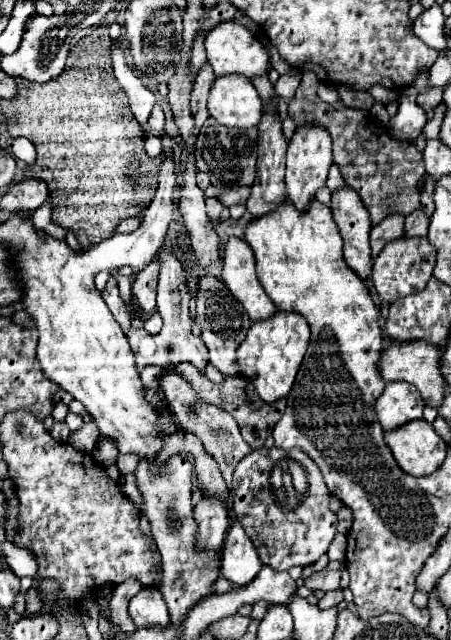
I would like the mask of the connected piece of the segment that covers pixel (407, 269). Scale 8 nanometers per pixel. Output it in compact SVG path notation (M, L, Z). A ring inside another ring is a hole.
M400 238L382 248L372 266L372 280L382 302L396 302L412 292L422 290L434 270L434 248L428 238Z

